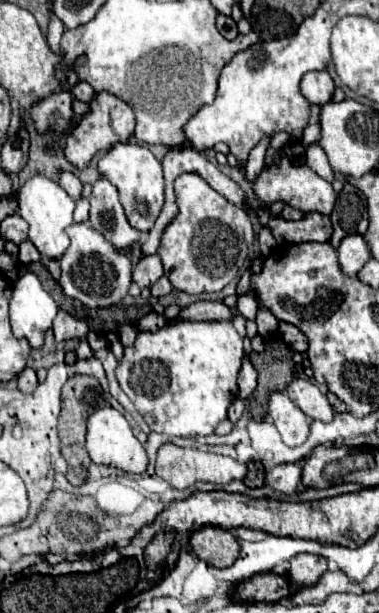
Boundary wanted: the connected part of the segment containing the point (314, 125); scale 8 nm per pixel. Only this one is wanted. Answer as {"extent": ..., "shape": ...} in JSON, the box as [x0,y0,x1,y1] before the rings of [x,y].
{"extent":[301,104,321,148],"shape":[[[313,104],[313,106],[311,106],[311,118],[309,118],[309,126],[305,128],[305,132],[303,132],[303,138],[301,138],[301,142],[303,142],[303,146],[305,146],[305,148],[307,148],[309,144],[315,144],[315,142],[319,142],[319,138],[321,138],[319,114],[321,114],[321,108]]]}

